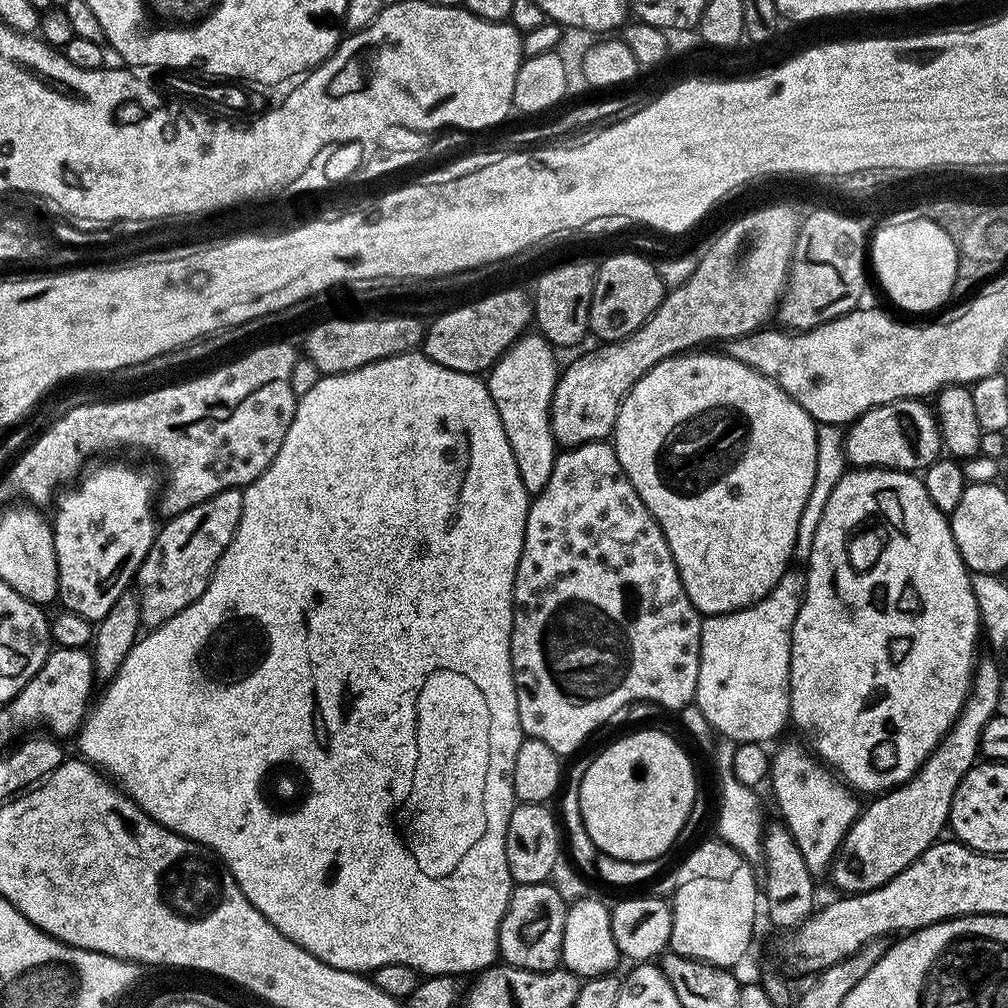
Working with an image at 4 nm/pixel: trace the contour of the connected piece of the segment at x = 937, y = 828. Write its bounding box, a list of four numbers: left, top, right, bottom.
[830,659,1000,893]

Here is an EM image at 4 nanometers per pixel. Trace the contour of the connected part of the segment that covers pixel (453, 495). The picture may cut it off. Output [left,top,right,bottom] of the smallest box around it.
[78,350,530,976]

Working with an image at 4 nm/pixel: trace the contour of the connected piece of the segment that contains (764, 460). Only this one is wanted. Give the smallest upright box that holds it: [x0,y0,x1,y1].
[614,350,818,617]

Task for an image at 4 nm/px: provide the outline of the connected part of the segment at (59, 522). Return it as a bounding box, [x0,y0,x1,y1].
[50,464,158,621]

